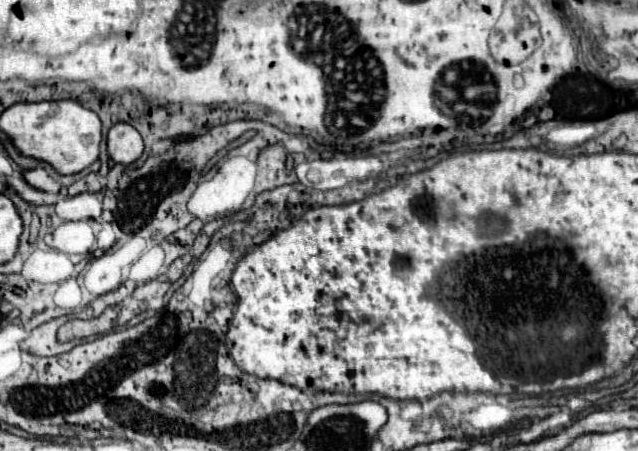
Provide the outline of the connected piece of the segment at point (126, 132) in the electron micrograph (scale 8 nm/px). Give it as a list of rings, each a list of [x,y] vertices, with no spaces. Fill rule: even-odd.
[[[116,123],[114,127],[110,127],[106,143],[108,143],[110,159],[120,165],[134,163],[144,151],[140,133],[128,123]]]

